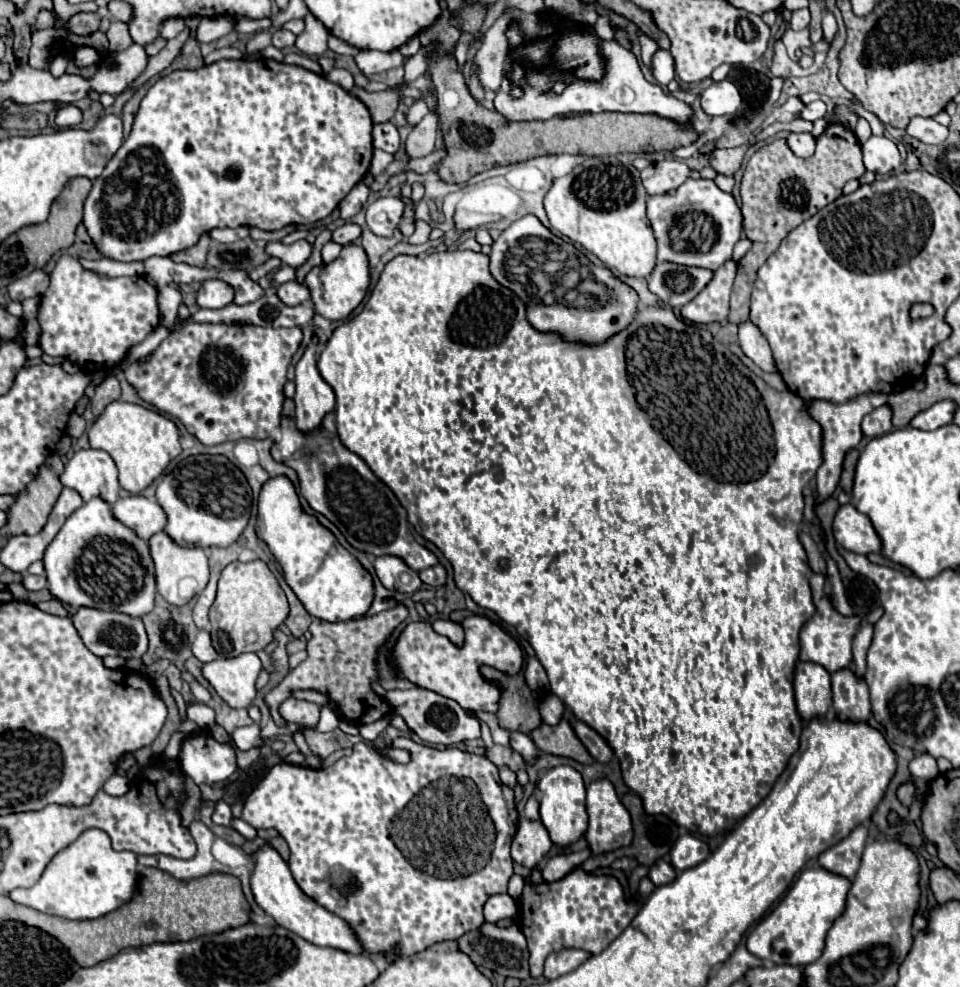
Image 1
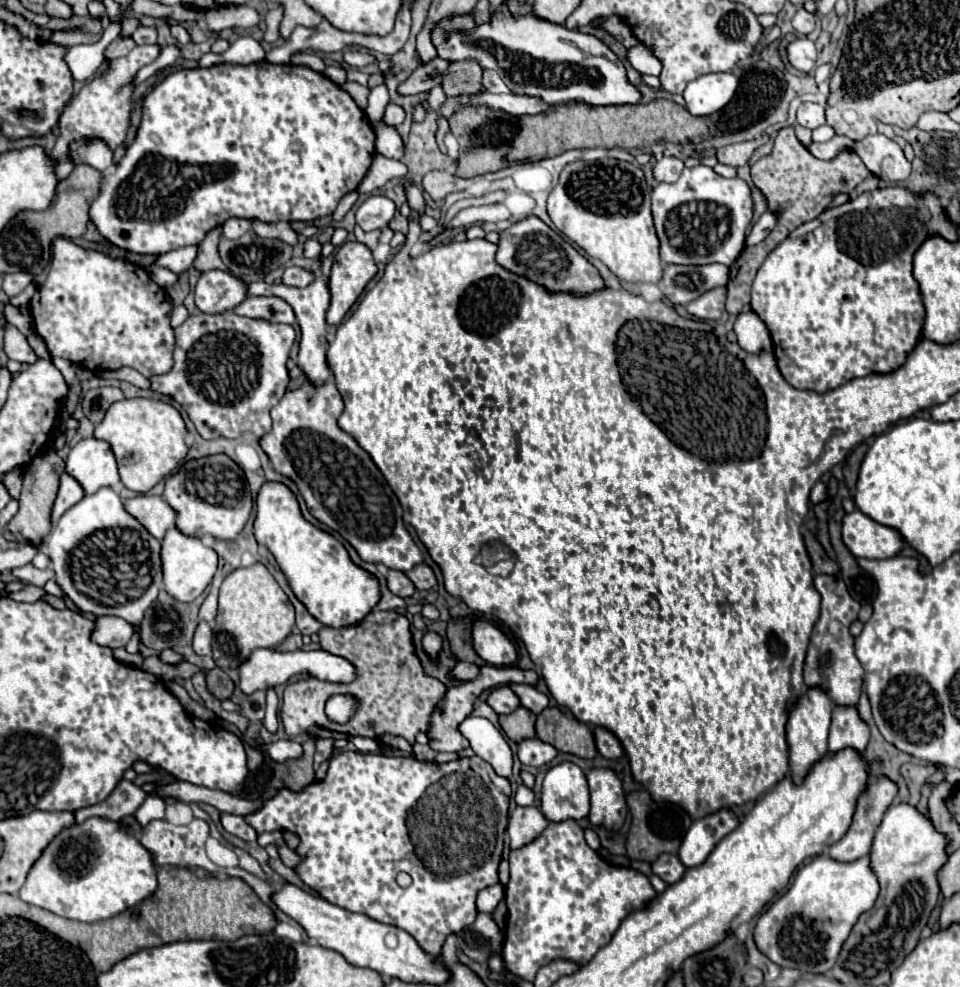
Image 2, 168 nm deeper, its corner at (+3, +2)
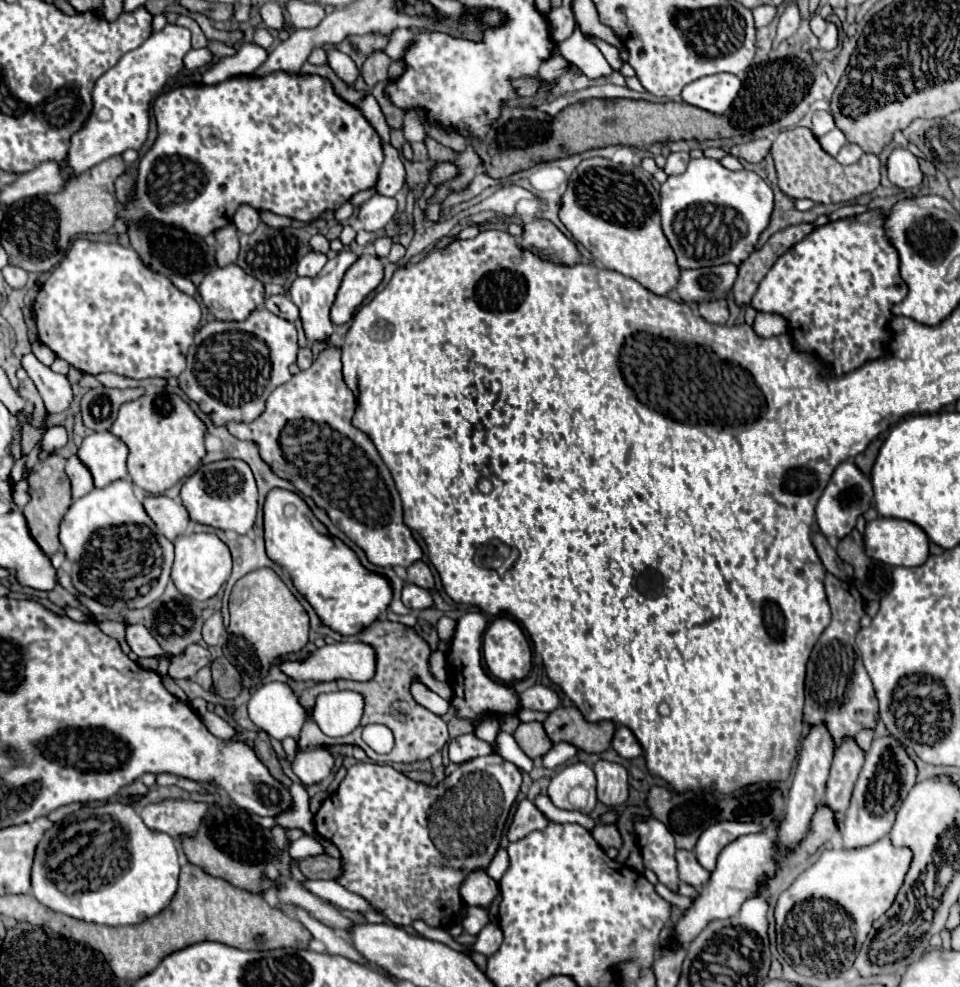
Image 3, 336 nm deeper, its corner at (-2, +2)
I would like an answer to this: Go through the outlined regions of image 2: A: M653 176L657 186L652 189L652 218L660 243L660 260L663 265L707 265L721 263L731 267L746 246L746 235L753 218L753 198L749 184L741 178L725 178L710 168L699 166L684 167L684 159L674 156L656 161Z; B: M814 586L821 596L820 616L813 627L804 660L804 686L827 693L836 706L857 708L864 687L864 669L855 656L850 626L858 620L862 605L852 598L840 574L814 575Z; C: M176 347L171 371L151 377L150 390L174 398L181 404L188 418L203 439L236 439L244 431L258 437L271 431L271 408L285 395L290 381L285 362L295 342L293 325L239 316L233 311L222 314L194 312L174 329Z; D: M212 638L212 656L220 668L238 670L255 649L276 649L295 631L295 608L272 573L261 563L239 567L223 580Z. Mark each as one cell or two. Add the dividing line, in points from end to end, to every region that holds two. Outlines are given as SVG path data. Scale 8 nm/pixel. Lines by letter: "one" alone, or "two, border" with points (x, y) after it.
A: two, border (684, 167), (674, 181), (661, 181), (659, 183)
B: one
C: one
D: one

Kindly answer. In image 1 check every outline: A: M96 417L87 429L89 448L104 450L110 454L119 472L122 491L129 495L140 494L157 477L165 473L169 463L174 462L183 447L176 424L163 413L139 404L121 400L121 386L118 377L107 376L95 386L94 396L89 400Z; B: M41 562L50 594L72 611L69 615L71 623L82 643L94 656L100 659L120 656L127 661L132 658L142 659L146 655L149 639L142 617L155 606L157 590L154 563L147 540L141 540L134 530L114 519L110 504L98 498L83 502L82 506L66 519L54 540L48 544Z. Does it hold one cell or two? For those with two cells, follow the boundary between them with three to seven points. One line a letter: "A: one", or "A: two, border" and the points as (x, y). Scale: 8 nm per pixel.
A: two, border (120, 399), (112, 401), (96, 417)
B: two, border (71, 610), (81, 606), (88, 606), (121, 611), (141, 617)

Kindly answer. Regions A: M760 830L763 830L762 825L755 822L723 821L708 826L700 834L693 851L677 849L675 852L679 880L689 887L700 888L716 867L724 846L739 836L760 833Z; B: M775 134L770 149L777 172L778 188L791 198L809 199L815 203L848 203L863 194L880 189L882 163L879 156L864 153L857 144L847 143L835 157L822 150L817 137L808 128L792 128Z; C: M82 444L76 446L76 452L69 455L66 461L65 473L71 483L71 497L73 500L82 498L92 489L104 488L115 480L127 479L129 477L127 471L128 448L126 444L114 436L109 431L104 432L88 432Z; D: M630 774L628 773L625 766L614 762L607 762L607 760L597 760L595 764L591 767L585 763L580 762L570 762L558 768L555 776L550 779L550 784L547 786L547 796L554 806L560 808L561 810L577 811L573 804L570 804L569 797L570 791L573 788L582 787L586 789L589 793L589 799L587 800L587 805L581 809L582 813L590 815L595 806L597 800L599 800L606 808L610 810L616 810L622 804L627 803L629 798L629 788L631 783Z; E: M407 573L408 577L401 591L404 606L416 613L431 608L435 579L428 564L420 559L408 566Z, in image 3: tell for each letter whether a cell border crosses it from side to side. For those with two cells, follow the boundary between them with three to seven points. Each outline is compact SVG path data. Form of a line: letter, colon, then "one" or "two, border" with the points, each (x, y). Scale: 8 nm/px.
A: two, border (693, 850), (695, 859), (709, 872)
B: two, border (864, 153), (856, 161), (849, 164), (839, 163), (835, 157)
C: two, border (75, 453), (87, 468), (94, 487)
D: two, border (592, 767), (596, 780), (597, 799)
E: two, border (405, 583), (415, 583), (431, 591)

